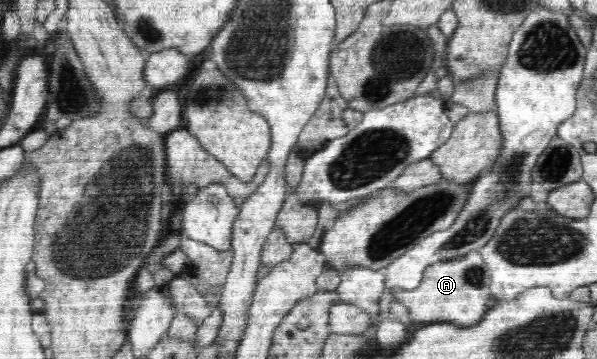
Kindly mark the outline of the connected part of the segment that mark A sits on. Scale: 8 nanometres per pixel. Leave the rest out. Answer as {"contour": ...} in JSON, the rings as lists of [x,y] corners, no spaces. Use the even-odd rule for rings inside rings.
{"contour":[[[472,250],[461,257],[430,265],[423,274],[421,284],[415,289],[392,288],[389,291],[407,309],[410,323],[451,322],[456,326],[474,326],[492,306],[490,283],[490,269],[479,251]]]}

